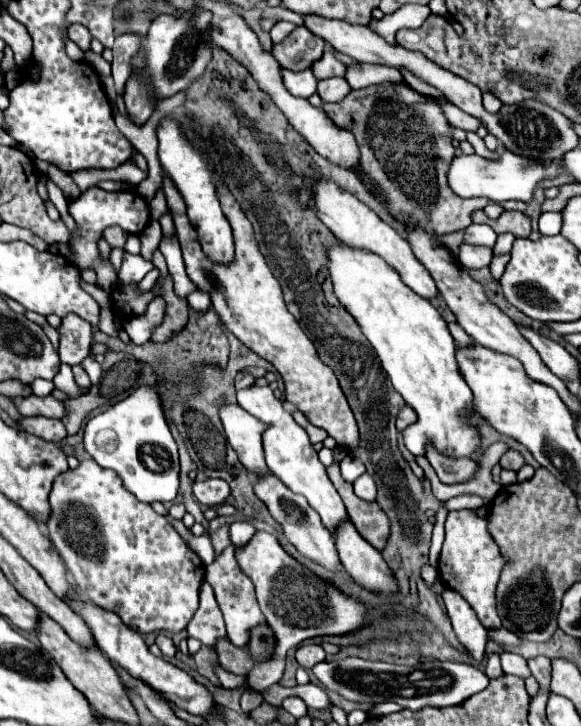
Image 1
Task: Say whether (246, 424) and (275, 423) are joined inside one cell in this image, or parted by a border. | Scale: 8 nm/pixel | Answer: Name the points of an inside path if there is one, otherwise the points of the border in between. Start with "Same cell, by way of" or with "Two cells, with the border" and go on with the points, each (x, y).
Two cells, with the border (238, 404), (265, 425), (261, 442), (263, 442), (266, 465), (268, 465), (273, 476)

